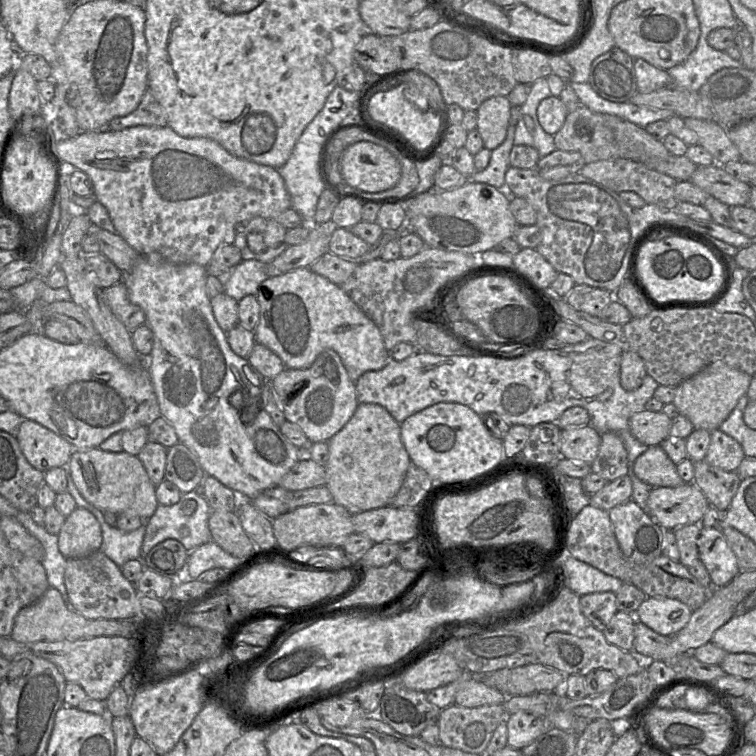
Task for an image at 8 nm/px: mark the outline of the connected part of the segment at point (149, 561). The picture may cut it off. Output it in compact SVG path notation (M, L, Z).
M166 539L148 552L144 565L158 574L174 575L185 566L189 554L178 540Z

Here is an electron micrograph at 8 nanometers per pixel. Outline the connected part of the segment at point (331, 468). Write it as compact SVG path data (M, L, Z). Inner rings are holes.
M358 404L353 416L350 420L340 429L329 441L328 460L325 464L326 471L326 487L329 489L333 496L333 502L344 507L351 515L358 514L360 512L368 511L371 509L377 509L390 505L391 500L398 493L410 466L411 460L408 452L406 451L403 442L401 440L401 428L400 424L391 416L391 414L382 406L378 404Z

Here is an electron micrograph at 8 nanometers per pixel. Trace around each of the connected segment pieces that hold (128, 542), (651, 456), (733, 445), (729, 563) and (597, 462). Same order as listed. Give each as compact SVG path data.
M67 467L66 477L67 492L72 495L77 507L82 507L90 511L100 524L103 539L99 551L119 567L123 566L129 560L140 559L147 521L144 521L143 525L130 532L125 532L117 527L108 525L103 513L86 501L80 494Z
M660 445L650 446L634 463L634 474L653 488L684 484L676 465Z
M720 429L711 432L711 441L705 461L711 466L732 472L745 458L741 444Z
M701 528L698 553L715 588L726 586L740 573L736 555L720 528Z
M614 432L601 435L599 452L591 464L592 473L611 482L628 473L628 453L623 440Z

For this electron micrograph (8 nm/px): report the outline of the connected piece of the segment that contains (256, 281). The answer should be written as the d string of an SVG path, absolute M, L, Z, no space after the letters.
M242 260L233 268L233 274L224 285L224 292L239 301L247 295L255 295L267 278L269 277L265 263L258 260Z

